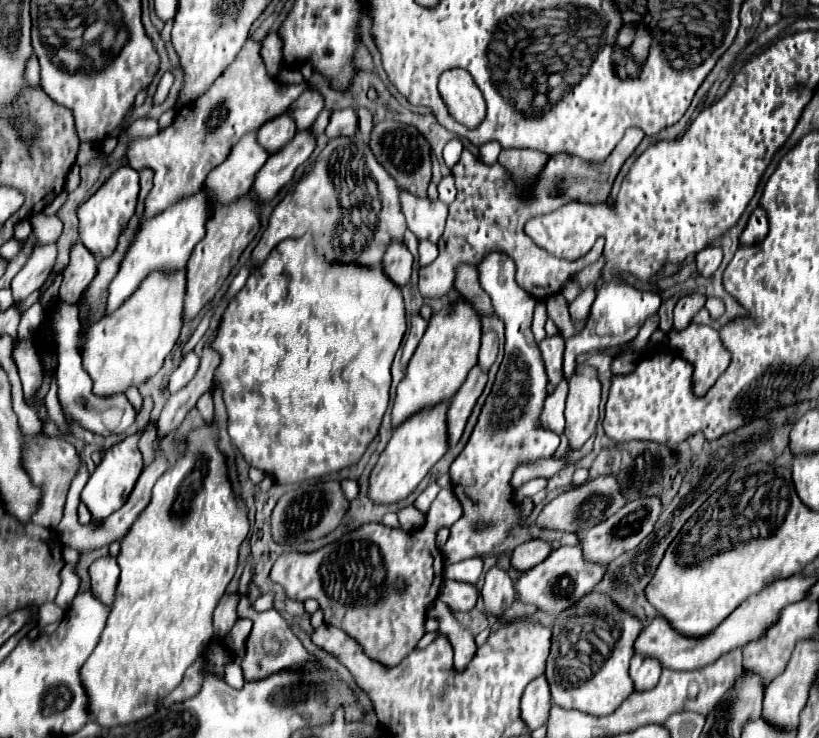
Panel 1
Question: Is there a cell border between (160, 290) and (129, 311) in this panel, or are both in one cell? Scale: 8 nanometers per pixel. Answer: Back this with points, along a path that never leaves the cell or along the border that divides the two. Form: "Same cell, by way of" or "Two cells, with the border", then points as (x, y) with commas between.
Same cell, by way of (144, 298)

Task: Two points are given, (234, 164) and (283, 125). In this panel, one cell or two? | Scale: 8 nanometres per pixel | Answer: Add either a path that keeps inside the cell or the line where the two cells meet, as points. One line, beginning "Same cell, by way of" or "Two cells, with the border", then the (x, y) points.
Two cells, with the border (257, 130), (257, 137), (260, 141), (260, 144), (264, 146), (266, 150), (269, 150), (270, 154)

